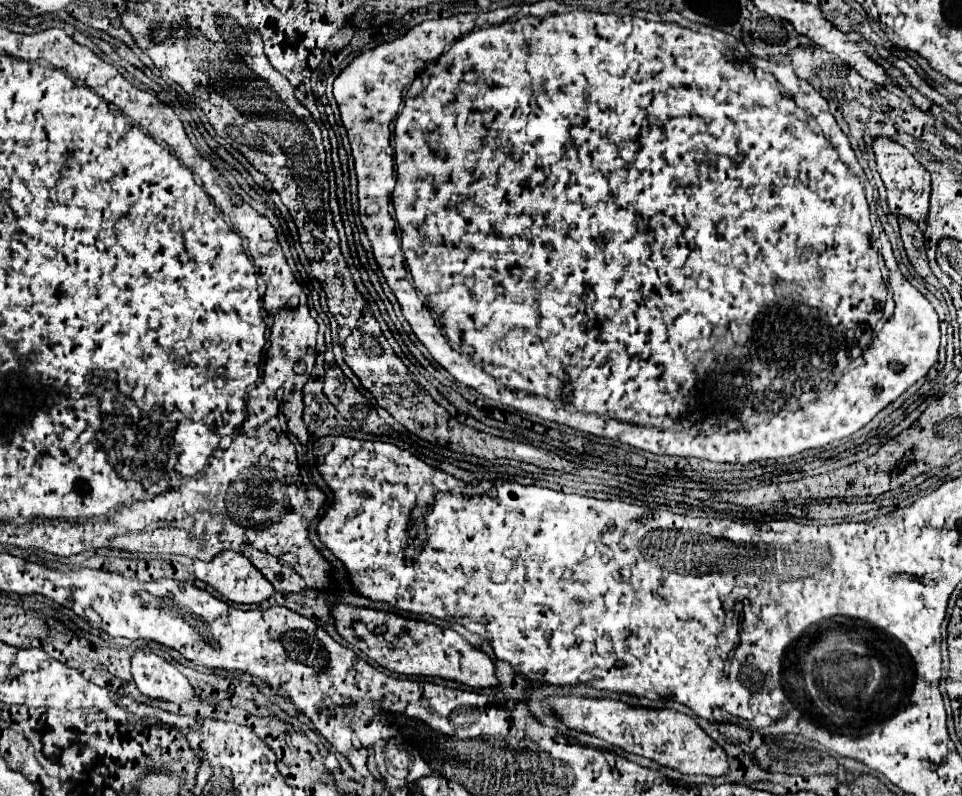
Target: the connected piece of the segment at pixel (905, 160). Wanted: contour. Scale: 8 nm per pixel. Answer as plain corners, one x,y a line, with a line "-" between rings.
876,138
874,140
874,154
876,154
876,164
878,164
878,172
884,180
886,192
888,192
888,206
890,212
908,218
908,208
910,210
910,218
918,220
924,212
928,212
930,208
930,194
932,194
932,186
930,186
930,172
924,170
920,166
920,162
900,144
888,140
888,138

